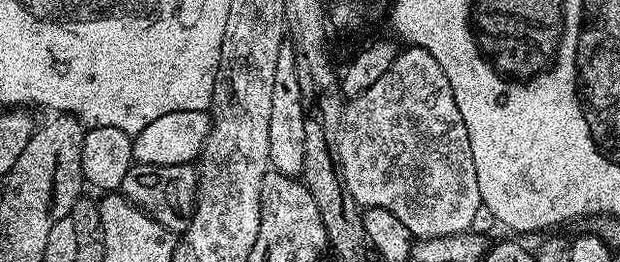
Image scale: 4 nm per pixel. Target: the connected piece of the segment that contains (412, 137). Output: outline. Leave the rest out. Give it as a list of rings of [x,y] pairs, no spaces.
[[[407,46],[400,51],[398,58],[365,90],[365,94],[354,97],[343,109],[343,129],[339,135],[339,149],[341,150],[341,166],[345,170],[345,186],[349,194],[363,208],[384,208],[391,214],[397,214],[404,226],[409,226],[412,237],[420,240],[441,238],[449,234],[461,234],[468,231],[474,222],[474,214],[482,205],[483,199],[477,186],[477,170],[473,166],[473,150],[469,146],[469,130],[465,130],[465,122],[461,118],[461,110],[457,108],[457,98],[453,98],[453,86],[449,86],[449,78],[445,78],[445,70],[437,64],[437,58],[423,48]]]

